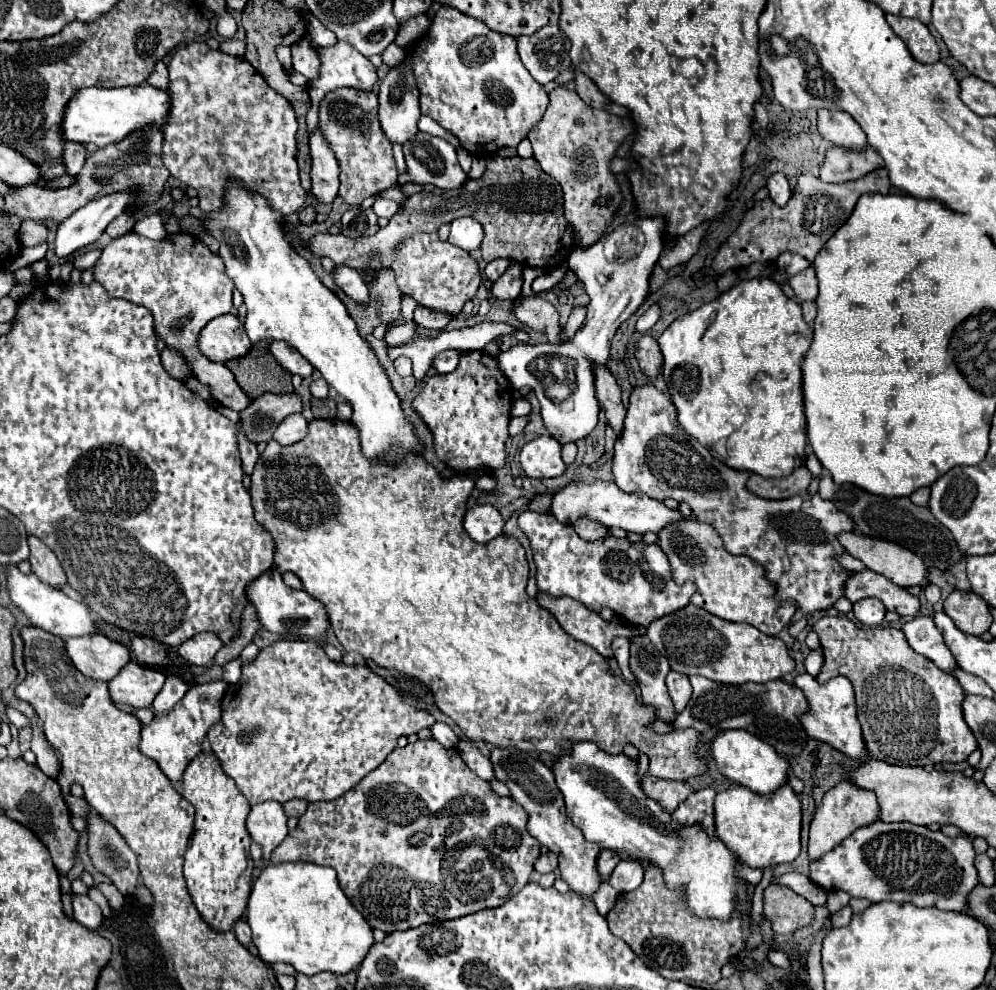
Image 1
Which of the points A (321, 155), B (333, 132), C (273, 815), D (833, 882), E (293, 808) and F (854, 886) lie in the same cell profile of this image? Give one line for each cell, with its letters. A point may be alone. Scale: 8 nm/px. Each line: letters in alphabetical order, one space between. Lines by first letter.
A
B
C
D F
E

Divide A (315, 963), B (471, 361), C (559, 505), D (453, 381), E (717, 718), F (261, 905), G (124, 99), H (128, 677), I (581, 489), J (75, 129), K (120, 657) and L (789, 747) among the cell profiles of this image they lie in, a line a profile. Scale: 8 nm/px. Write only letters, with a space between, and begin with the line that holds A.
A F
B D
C I
E L
G J
H
K

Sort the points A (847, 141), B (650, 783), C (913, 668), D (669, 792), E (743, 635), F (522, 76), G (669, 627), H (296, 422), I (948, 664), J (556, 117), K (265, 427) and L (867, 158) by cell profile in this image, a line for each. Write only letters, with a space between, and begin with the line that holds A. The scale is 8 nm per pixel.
A
B D
C
E G
F
H
I
J
K
L

